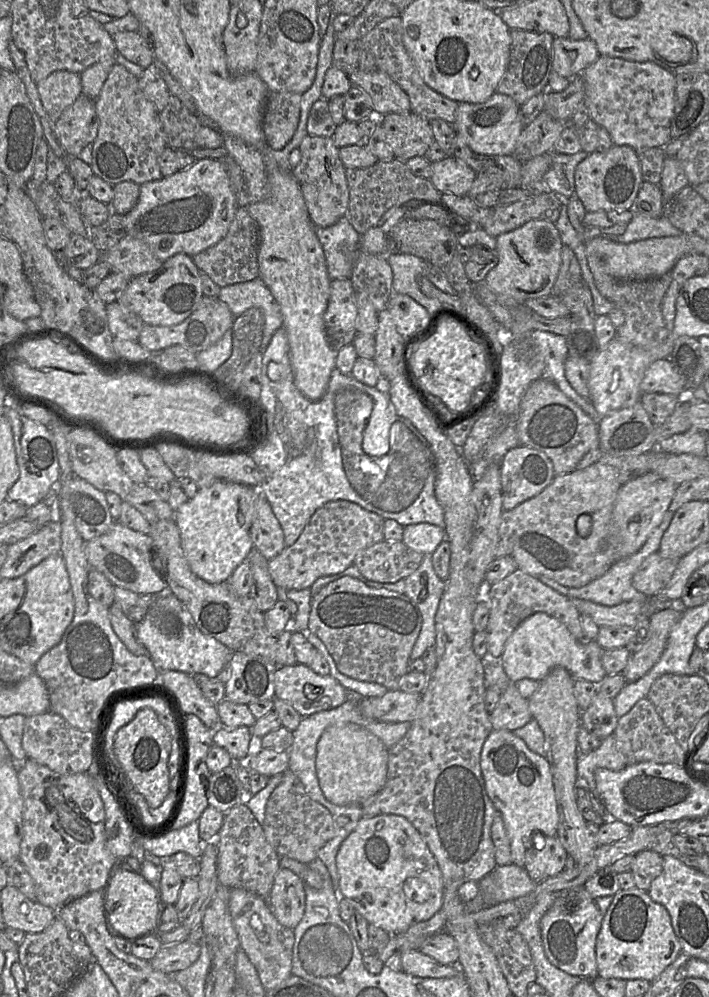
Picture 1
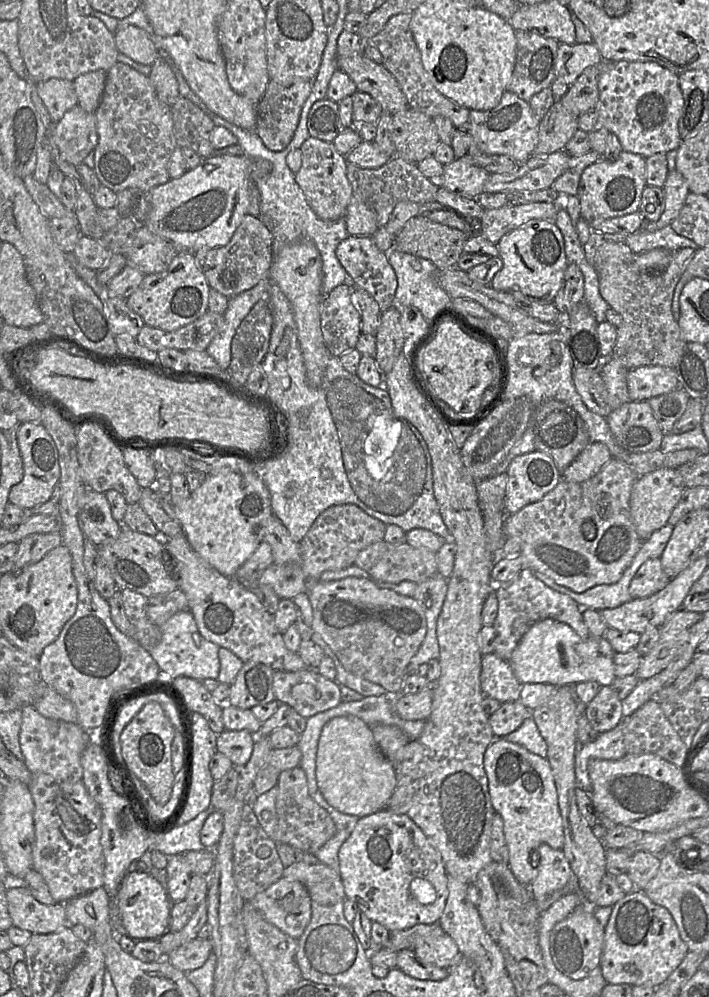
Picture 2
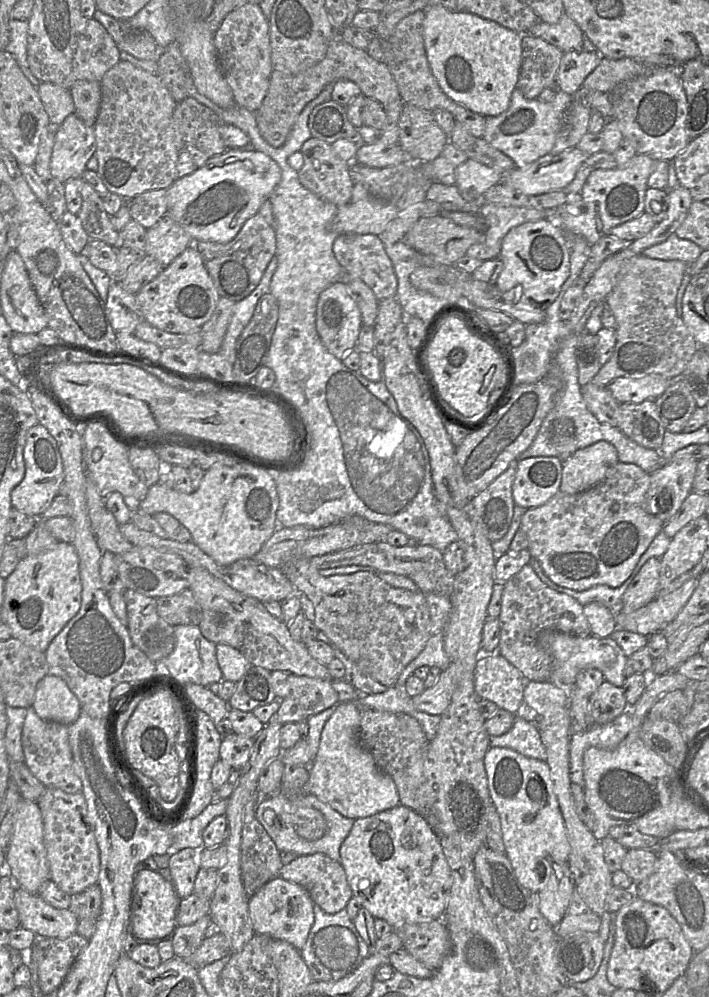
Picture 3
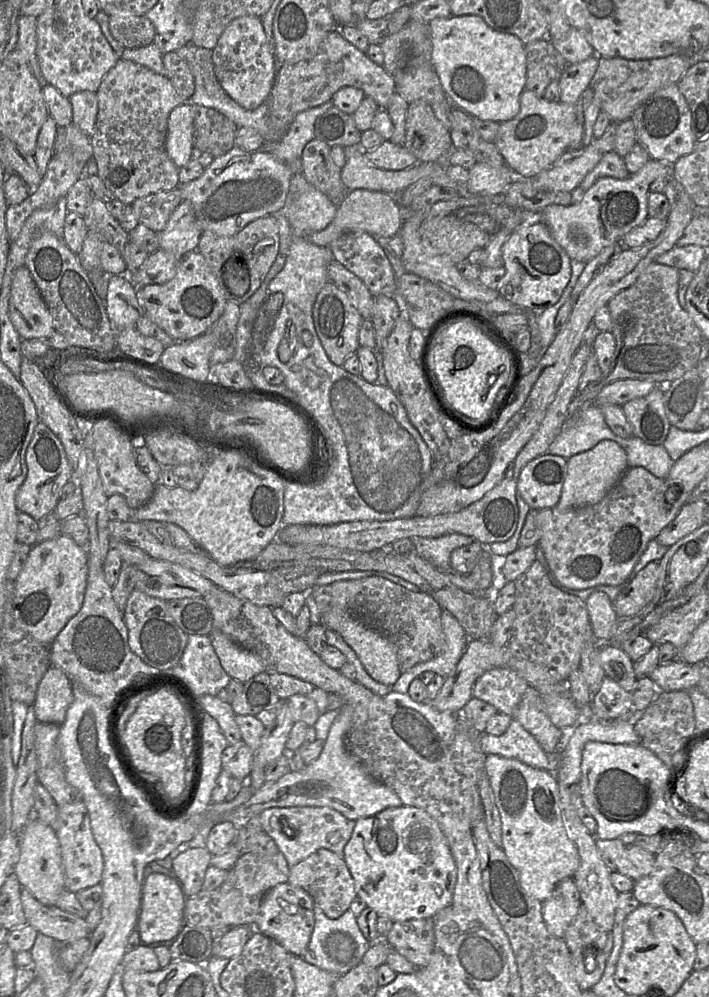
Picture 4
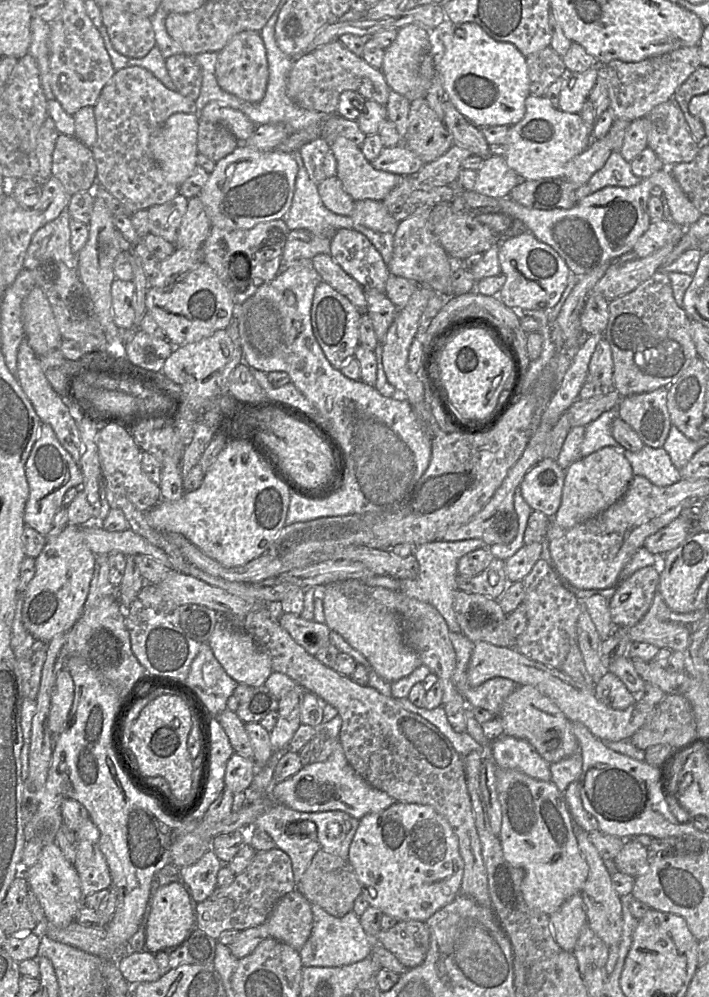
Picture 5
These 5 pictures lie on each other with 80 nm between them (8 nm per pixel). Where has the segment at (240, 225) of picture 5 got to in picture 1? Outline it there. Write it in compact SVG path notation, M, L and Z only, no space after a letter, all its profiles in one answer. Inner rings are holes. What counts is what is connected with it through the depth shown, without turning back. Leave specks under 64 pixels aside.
M212 158L197 159L186 169L141 184L136 206L124 215L124 227L127 236L146 243L161 262L178 253L193 258L225 237L237 207L224 164Z

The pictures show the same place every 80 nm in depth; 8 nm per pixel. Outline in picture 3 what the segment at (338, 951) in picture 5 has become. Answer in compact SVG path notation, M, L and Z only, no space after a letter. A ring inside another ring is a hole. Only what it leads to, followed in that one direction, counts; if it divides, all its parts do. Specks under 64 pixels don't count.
M314 903L314 923L300 955L314 981L337 981L353 972L370 953L346 908L335 914L327 914Z

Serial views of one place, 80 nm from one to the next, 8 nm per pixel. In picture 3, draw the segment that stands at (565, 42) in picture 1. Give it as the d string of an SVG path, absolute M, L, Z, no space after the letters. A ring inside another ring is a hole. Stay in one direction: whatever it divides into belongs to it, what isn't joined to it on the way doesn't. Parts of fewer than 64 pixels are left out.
M583 50L564 53L556 75L560 90L573 95L601 60L602 57L597 52Z

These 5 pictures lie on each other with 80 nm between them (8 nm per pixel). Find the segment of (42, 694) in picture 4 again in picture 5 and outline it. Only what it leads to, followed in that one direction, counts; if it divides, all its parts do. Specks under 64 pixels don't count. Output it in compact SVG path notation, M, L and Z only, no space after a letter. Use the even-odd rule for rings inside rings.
M68 669L60 670L52 691L48 728L55 739L67 727L68 718L74 700L74 682Z

